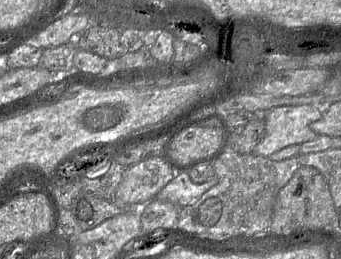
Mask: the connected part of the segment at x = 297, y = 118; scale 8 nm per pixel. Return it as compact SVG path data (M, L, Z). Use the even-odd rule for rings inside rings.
M311 105L280 106L266 110L265 134L252 154L268 157L284 147L316 139L317 134L310 124L322 115L322 107Z

